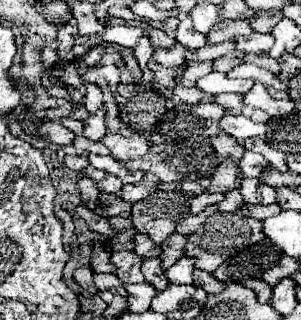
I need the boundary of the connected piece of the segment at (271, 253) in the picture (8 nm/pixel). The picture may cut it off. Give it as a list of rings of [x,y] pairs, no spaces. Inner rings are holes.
[[[264,239],[262,243],[246,247],[236,257],[222,263],[214,271],[214,277],[222,283],[242,281],[242,285],[252,287],[258,293],[258,301],[270,303],[272,287],[262,279],[262,273],[274,267],[280,261],[280,257],[282,257],[282,249],[276,243],[270,243],[270,239]]]

